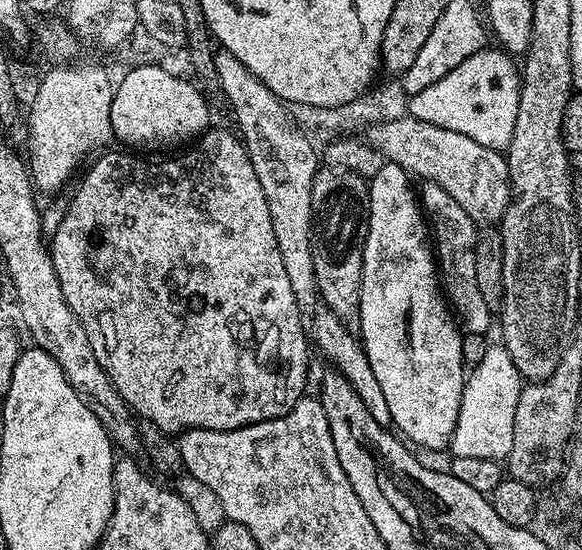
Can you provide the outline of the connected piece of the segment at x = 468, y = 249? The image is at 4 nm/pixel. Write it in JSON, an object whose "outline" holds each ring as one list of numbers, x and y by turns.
{"outline":[[424,183,422,187,423,192,421,188,419,200,433,239,441,291,466,331,487,334,491,328,491,320,493,324,493,310,485,302,485,298,481,298,481,290,477,290,475,265,477,225,469,218,469,214,465,214,465,210,461,210,461,206,457,206,454,198,449,198,449,194,441,190,441,186]]}

